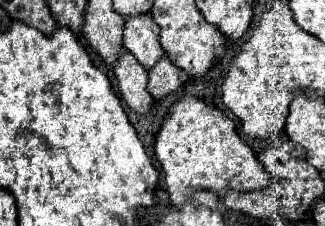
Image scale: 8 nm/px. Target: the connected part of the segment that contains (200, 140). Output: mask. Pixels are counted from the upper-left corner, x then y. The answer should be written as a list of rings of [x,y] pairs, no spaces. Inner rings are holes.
[[[193,96],[181,98],[171,106],[157,134],[155,154],[165,170],[167,192],[175,206],[185,204],[189,194],[197,190],[213,190],[215,194],[225,194],[227,190],[251,192],[269,184],[269,176],[255,158],[251,146],[235,132],[235,122],[221,110]]]

